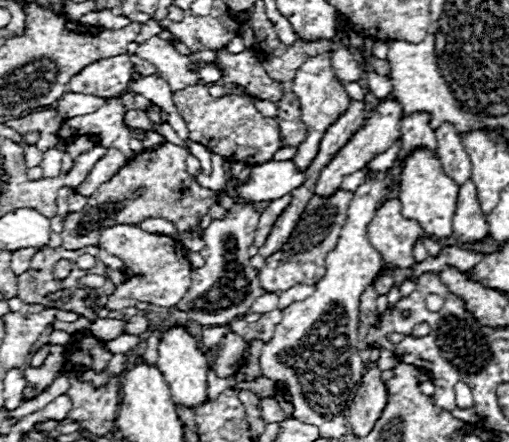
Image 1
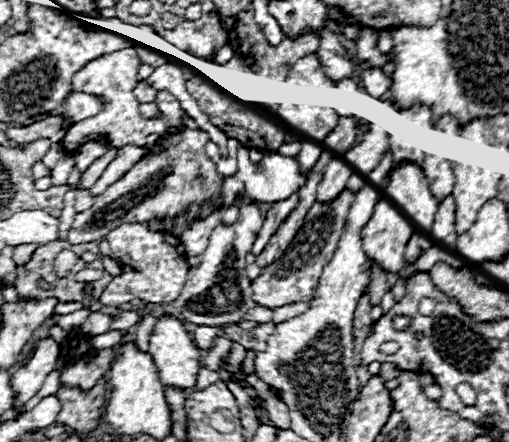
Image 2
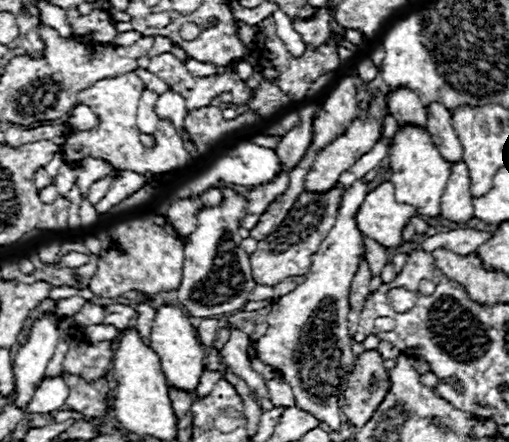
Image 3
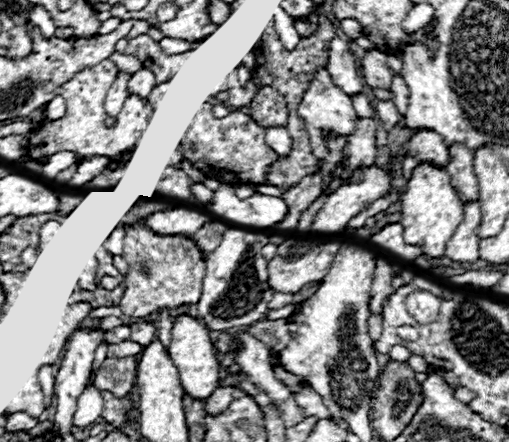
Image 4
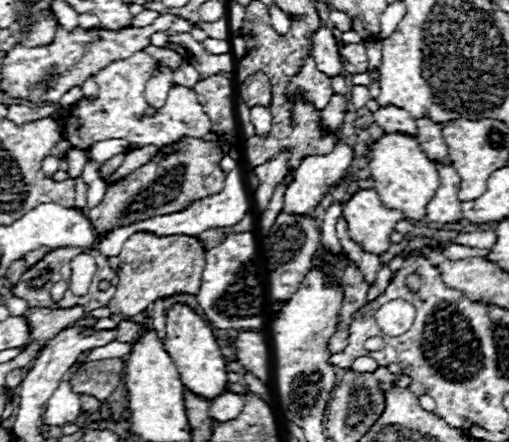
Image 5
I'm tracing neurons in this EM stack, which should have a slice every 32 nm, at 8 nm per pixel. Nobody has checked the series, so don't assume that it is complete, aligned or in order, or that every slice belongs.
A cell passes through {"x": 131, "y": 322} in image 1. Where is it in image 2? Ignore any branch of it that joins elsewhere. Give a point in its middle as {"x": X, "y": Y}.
{"x": 123, "y": 321}

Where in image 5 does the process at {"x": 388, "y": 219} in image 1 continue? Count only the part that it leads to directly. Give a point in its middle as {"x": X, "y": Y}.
{"x": 369, "y": 223}

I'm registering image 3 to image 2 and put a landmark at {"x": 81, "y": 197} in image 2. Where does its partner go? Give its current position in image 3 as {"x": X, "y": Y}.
{"x": 86, "y": 215}

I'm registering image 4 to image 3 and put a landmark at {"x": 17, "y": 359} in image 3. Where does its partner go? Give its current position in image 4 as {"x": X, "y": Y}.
{"x": 59, "y": 375}

